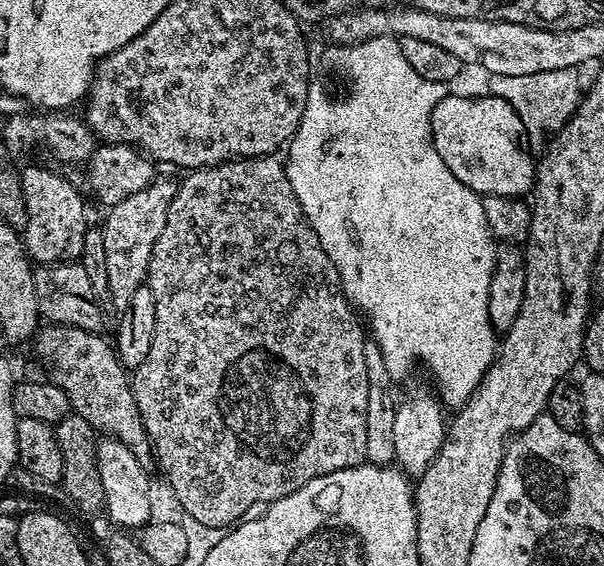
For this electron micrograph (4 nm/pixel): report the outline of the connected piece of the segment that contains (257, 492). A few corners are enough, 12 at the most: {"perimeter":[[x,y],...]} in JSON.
{"perimeter":[[281,157],[174,191],[132,385],[181,513],[366,462],[368,338]]}

